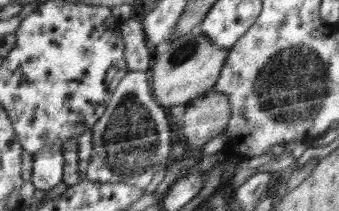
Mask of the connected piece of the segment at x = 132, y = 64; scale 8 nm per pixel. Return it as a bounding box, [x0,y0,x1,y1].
[121,19,153,75]

